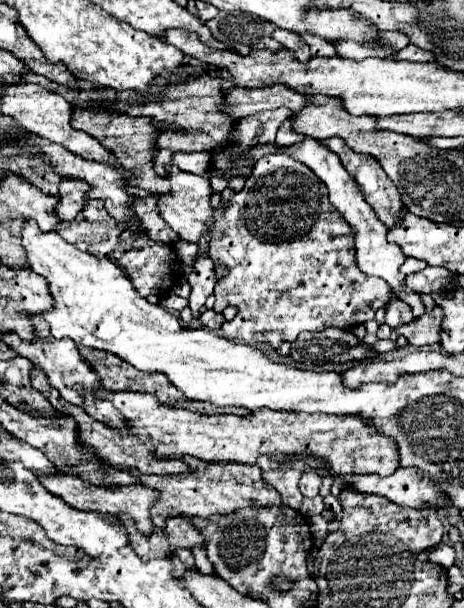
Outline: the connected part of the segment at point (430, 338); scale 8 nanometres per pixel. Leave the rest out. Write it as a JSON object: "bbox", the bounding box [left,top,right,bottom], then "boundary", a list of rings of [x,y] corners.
{"bbox":[396,309,442,347],"boundary":[[[434,309],[430,313],[424,313],[422,317],[410,321],[408,325],[396,327],[398,335],[406,337],[410,345],[422,347],[422,345],[434,345],[440,341],[440,323],[442,323],[442,311]]]}

